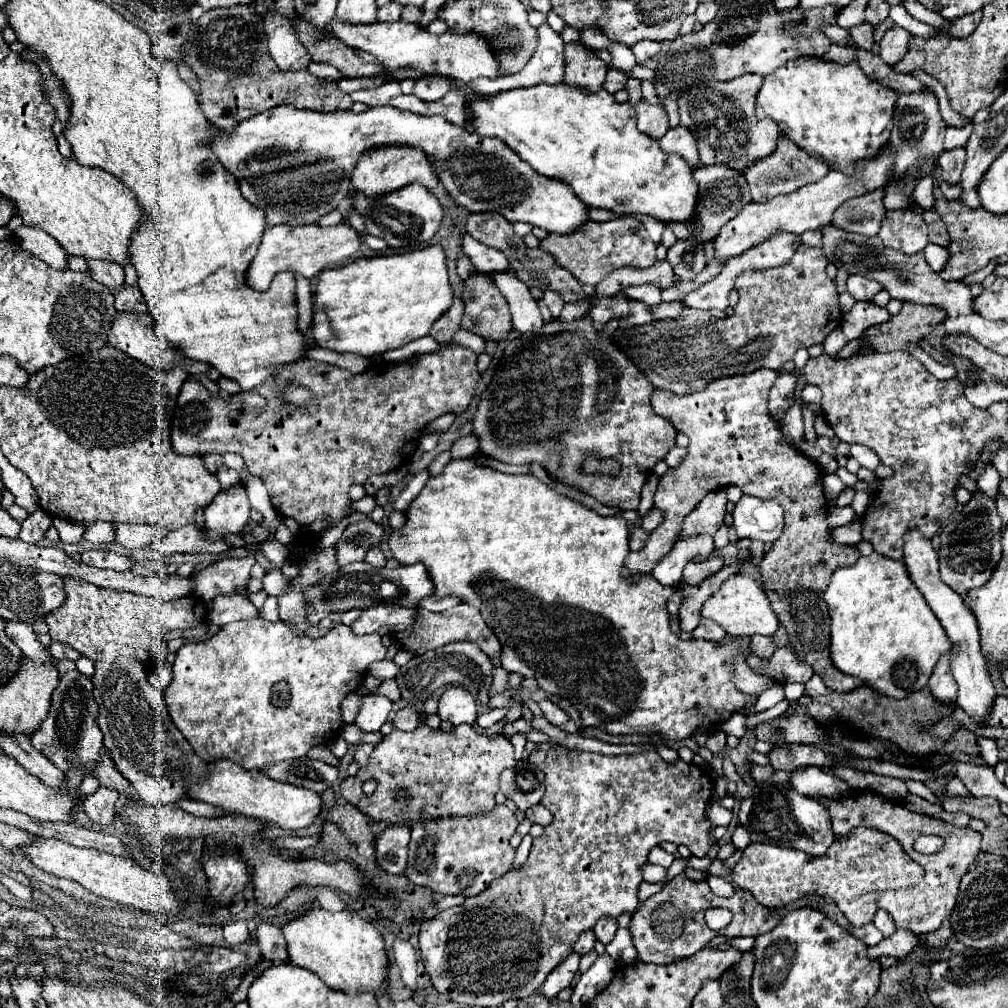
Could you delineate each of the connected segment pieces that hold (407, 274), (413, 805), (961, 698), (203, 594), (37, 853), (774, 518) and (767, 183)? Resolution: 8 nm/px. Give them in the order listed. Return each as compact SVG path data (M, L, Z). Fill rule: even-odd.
M429 245L425 249L391 257L359 257L341 267L321 271L315 289L313 337L319 347L337 353L357 353L363 357L381 355L429 335L431 325L453 305L453 297L455 293L447 275L447 257L441 245Z
M419 725L413 731L399 731L393 729L389 735L385 735L373 749L371 759L365 767L359 769L355 777L347 777L341 781L341 795L359 807L363 813L373 817L375 821L387 821L397 825L407 825L409 821L419 821L425 817L447 817L447 815L471 815L477 811L487 811L495 807L495 793L499 791L499 775L503 769L513 767L513 745L503 735L477 735L471 725L457 725L453 731L443 729L429 729L427 725ZM365 779L377 779L379 787L373 795L365 795L361 791L361 783ZM405 787L411 795L411 799L405 801L405 805L399 805L393 799L393 791Z
M909 529L903 535L903 563L909 571L911 581L915 583L915 587L921 591L921 595L925 597L927 605L931 607L931 611L935 613L935 617L939 619L941 627L945 629L947 637L951 639L951 643L959 645L959 655L951 661L951 671L953 677L959 685L959 693L957 693L957 705L981 727L987 725L987 717L993 709L993 701L997 697L993 681L987 673L987 661L981 655L979 649L979 629L977 629L977 621L973 617L973 613L963 605L963 597L951 589L947 589L947 585L943 585L943 581L939 581L939 563L937 563L937 553L931 545L931 541L919 531L919 529Z
M262 544L248 545L249 555L247 557L241 557L241 559L225 557L205 567L203 571L191 575L193 593L205 601L211 601L217 595L233 595L237 587L245 589L247 579L251 577L249 569L255 563L255 554L261 549Z
M35 835L33 841L29 845L23 845L19 851L35 867L39 867L55 877L65 877L65 879L77 881L91 893L105 897L109 901L115 901L115 903L121 903L127 907L135 907L141 911L151 911L151 913L179 913L181 911L179 899L171 891L169 877L149 873L149 871L141 869L133 859L115 857L115 855L99 851L99 849L75 847L61 839L43 839L39 835Z
M743 495L733 509L733 525L737 537L775 541L783 529L783 509L777 501L765 501L757 497Z
M785 135L779 139L777 149L769 157L755 159L751 165L747 165L743 169L745 179L751 183L749 189L751 189L751 197L753 197L755 203L765 203L765 201L771 201L771 199L775 199L779 195L791 195L797 189L801 189L803 185L819 181L827 173L829 173L827 163L811 157L801 147L797 147L793 141L789 141Z

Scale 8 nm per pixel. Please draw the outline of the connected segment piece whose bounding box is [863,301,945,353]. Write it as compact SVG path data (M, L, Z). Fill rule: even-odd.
M903 301L903 307L897 315L881 325L873 325L863 335L863 345L871 345L883 353L899 351L907 343L917 343L929 335L937 323L945 319L945 311L931 305L917 305Z

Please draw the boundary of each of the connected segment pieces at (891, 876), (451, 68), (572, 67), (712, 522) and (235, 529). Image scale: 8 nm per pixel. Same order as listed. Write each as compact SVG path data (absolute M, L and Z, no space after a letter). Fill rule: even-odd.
M855 829L851 837L835 841L823 857L807 857L805 853L795 853L795 849L751 843L743 849L743 857L731 873L737 887L751 891L753 897L767 907L789 905L807 893L831 897L855 927L873 921L879 891L911 887L919 883L921 877L923 869L903 853L901 845L893 837L873 829Z
M331 19L327 23L327 31L335 37L339 37L343 43L355 49L363 49L375 57L375 63L383 65L385 71L375 75L375 77L355 77L355 79L345 79L339 83L339 89L343 93L351 93L357 89L375 89L383 85L383 81L391 81L393 73L397 69L415 69L423 75L449 75L457 81L473 81L477 77L489 77L497 79L501 75L501 65L499 59L495 57L495 49L483 37L481 33L469 31L469 33L443 33L443 35L433 35L425 27L417 23L405 23L405 21L393 21L393 23L369 23L369 25L353 25L345 23L339 19Z
M583 43L565 45L565 81L585 89L599 89L605 83L607 65Z
M725 489L707 493L707 495L703 497L703 501L701 501L701 503L687 515L687 519L683 521L679 537L699 535L699 533L713 535L713 533L717 531L717 523L723 521L725 505L727 505Z
M241 483L229 489L221 489L211 501L211 505L205 509L205 529L209 533L203 535L211 541L219 539L217 535L223 533L239 535L243 525L249 521L249 511L251 511L251 503Z

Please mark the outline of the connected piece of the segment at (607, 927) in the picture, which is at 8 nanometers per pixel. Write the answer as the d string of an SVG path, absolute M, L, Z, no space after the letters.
M601 917L601 919L595 923L593 931L595 931L597 939L599 939L603 945L607 945L607 943L615 937L615 931L617 931L617 921L615 921L613 917Z

